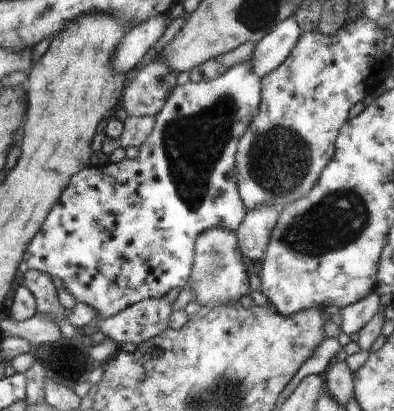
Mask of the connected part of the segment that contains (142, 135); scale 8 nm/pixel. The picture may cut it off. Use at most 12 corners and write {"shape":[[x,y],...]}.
{"shape":[[155,115],[128,116],[120,139],[105,136],[101,150],[140,148],[153,132]]}

